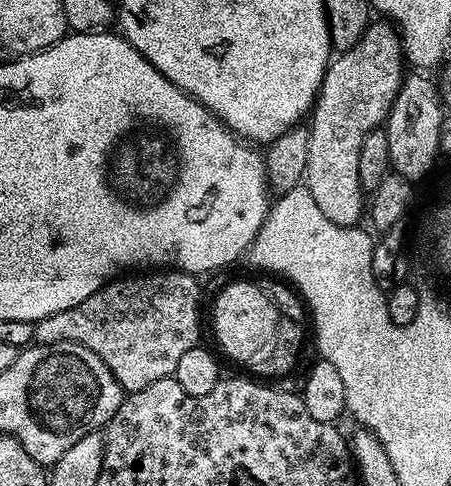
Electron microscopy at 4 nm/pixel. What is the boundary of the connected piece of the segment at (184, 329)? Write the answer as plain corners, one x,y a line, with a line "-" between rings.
154,270
146,274
130,274
125,278
115,278
104,285
96,294
84,298
80,306
72,306
72,310
60,310
60,314
52,314
48,318
34,324
34,340
39,344
55,344
56,342
76,342
80,346
88,346
122,387
123,393
144,390
144,386
152,386
152,382
160,382
160,378
173,376
180,358
193,348
199,347
198,340
198,280
197,275
177,270

